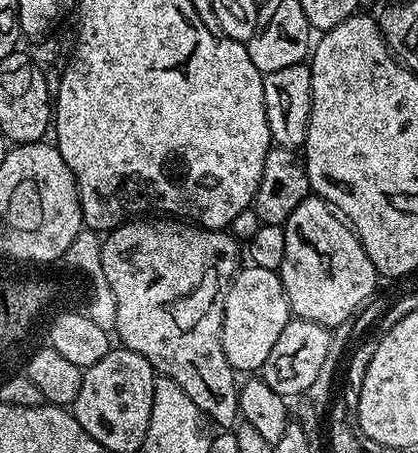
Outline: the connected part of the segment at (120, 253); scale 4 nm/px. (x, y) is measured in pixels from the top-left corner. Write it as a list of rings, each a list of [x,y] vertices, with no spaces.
[[[128,219],[122,225],[110,230],[102,238],[101,263],[104,265],[105,279],[108,280],[109,287],[112,288],[113,295],[116,296],[116,325],[114,332],[119,333],[122,348],[137,351],[155,368],[156,374],[160,377],[168,377],[181,387],[185,394],[189,395],[199,412],[219,424],[219,427],[231,427],[240,420],[239,395],[237,392],[236,370],[232,369],[229,359],[225,359],[225,351],[221,343],[221,327],[223,326],[223,301],[227,297],[227,288],[231,285],[231,280],[241,268],[239,253],[241,257],[241,245],[230,232],[222,229],[204,229],[202,225],[188,223],[183,219]]]

